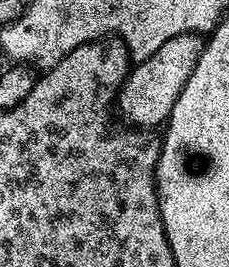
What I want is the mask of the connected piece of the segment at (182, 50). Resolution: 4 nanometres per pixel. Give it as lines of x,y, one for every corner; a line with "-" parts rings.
198,33
172,37
172,41
164,41
152,57
131,66
116,100
117,110
122,110
123,117
130,122
127,124
138,129
158,129
165,124
172,105
176,105
176,97
180,97
180,89
188,85
188,77
192,77
192,69
196,69
200,61
203,42
203,36

